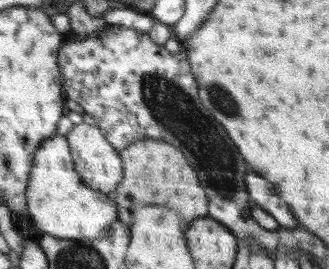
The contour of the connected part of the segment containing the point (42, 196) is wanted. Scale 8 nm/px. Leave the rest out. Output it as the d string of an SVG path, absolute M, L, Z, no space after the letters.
M59 133L42 142L34 154L26 195L29 213L38 229L60 239L83 241L106 237L120 218L113 194L94 191L81 181L76 164L70 159L69 141Z

